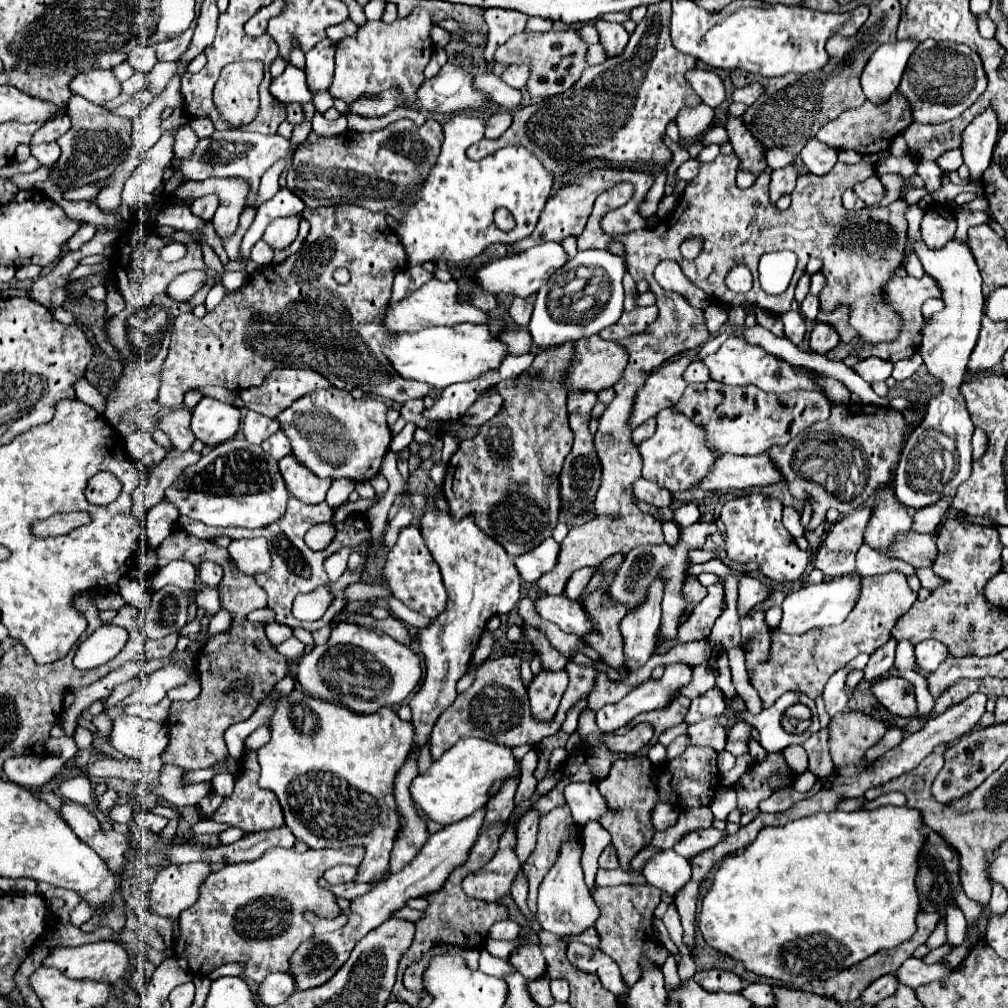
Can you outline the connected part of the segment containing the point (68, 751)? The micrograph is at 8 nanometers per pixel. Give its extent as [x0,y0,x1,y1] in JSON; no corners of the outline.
[44,736,79,760]

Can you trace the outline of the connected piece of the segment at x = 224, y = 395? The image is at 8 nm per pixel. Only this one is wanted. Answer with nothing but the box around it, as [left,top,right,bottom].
[198,386,238,404]

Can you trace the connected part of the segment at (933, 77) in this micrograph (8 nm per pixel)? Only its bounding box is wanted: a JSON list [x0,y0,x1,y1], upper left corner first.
[898,40,988,122]

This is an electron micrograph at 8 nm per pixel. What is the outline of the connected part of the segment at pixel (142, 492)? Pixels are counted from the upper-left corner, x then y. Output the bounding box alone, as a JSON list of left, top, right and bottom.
[132,450,200,520]

